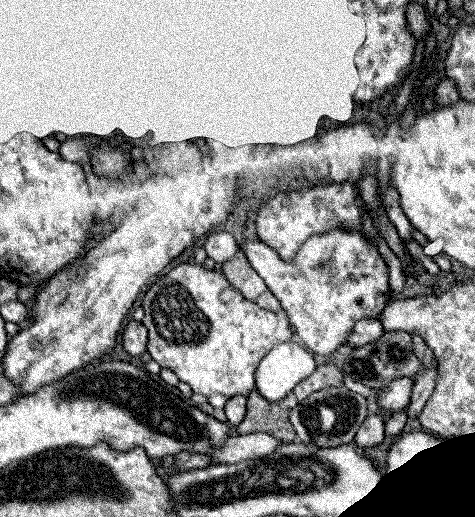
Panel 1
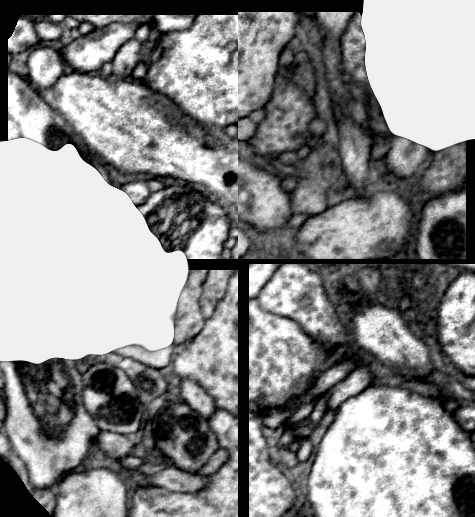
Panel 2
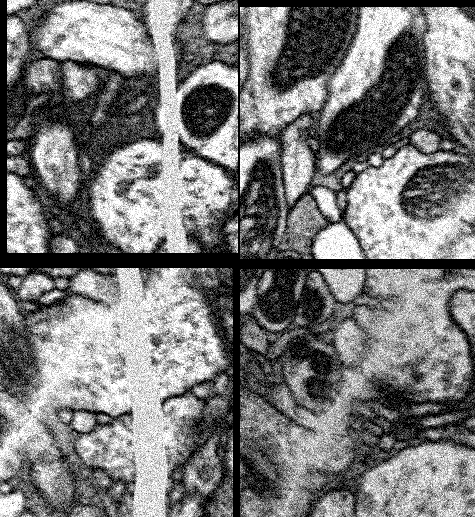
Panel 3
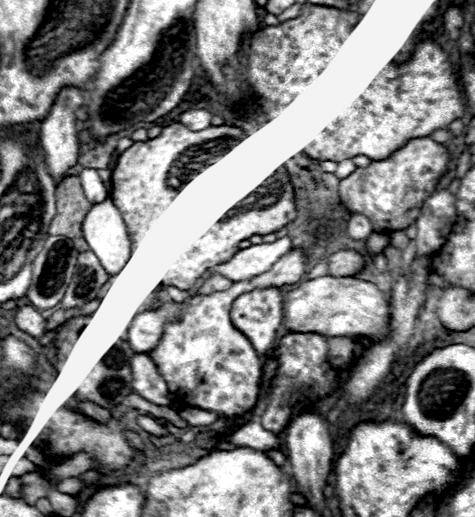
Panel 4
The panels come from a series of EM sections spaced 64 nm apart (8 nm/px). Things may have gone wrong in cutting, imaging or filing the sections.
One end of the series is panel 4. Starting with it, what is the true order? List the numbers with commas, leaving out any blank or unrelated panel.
4, 3, 2, 1

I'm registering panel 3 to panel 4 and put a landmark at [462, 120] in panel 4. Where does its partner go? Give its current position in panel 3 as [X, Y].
[225, 370]

